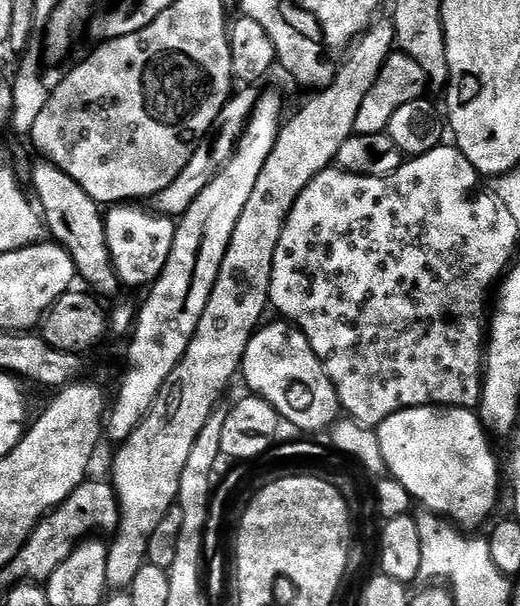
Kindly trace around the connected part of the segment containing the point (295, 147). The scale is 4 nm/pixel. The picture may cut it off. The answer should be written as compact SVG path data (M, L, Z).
M375 19L369 27L355 39L348 52L341 58L338 74L330 80L325 89L315 92L314 99L299 111L294 118L287 120L278 131L278 139L268 155L268 163L264 163L264 171L260 171L260 179L256 179L256 188L240 214L240 223L236 223L236 231L232 231L232 239L228 243L228 251L224 255L224 263L220 263L220 271L216 275L216 283L212 287L212 295L208 299L208 307L204 307L204 315L200 315L200 323L196 327L196 335L184 351L180 363L168 375L160 395L148 411L148 415L132 431L127 441L117 446L118 454L114 457L114 477L112 484L118 494L118 527L113 534L114 542L108 545L108 579L107 586L130 587L133 579L139 574L142 565L146 564L148 539L152 539L152 531L156 531L160 519L168 515L168 511L178 500L180 491L180 475L184 472L184 463L188 463L188 455L204 423L208 423L208 415L219 408L222 396L230 385L233 377L239 376L244 351L248 347L250 337L263 324L266 309L270 305L270 280L272 279L272 263L276 259L276 247L280 243L280 235L286 226L288 215L300 199L304 187L316 179L324 170L331 168L338 160L338 152L344 139L353 137L356 127L356 114L368 91L372 91L372 83L380 75L384 63L391 53L395 52L393 20Z

